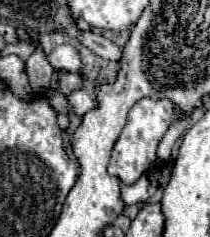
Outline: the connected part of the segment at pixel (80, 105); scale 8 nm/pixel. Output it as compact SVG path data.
M84 90L80 92L72 92L68 96L68 104L72 108L72 112L76 112L78 116L84 116L86 114L86 100L88 100L88 94Z

